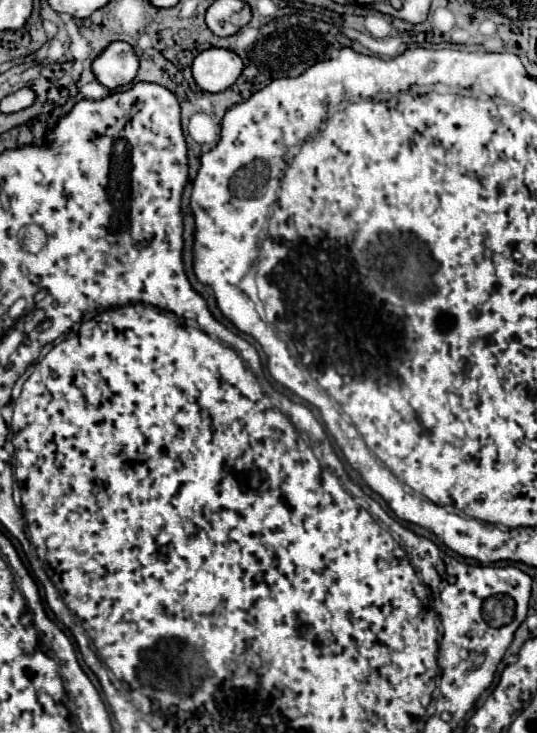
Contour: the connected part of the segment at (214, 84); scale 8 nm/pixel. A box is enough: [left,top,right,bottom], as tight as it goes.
[193,49,243,93]

